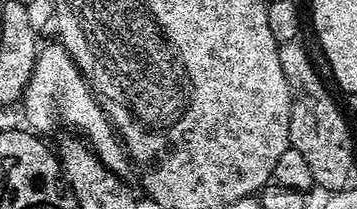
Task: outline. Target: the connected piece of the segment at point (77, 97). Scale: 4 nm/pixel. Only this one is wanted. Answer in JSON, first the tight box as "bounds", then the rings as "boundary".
{"bounds":[20,43,132,174],"boundary":[[[53,43],[47,48],[45,45],[39,51],[36,66],[32,70],[32,78],[26,87],[26,94],[20,101],[21,107],[26,107],[26,116],[31,124],[29,127],[35,133],[47,134],[46,132],[52,131],[63,118],[62,124],[66,130],[72,129],[81,136],[98,155],[100,162],[108,166],[108,170],[126,174],[126,171],[131,171],[132,165],[129,156],[126,155],[126,148],[118,139],[114,125],[99,106],[98,99],[94,97],[94,91],[82,77],[82,72],[76,66],[74,59],[66,53],[61,43]]]}

